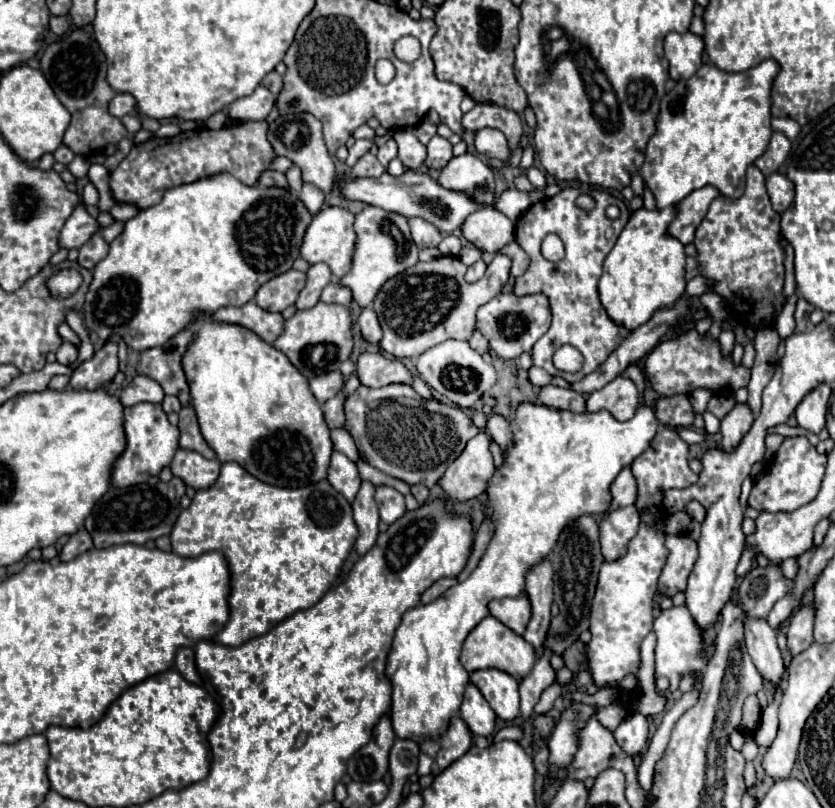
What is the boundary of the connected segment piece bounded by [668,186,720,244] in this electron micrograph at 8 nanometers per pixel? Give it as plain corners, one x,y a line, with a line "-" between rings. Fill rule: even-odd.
704,186
686,196
680,204
676,204
676,218
668,226
668,234
682,244
690,244
696,224
700,224
704,212
708,212
708,206
716,196
720,196
720,192
716,192
712,186

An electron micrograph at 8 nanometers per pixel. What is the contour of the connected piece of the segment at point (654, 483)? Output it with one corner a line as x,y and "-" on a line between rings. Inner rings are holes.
660,426
650,446
632,462
632,472
638,482
638,502
636,508
658,508
660,492
668,488
688,488
696,482
696,474
688,466
688,444
680,440
676,430

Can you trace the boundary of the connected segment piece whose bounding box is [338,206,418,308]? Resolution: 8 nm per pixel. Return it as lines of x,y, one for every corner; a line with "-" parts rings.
366,206
360,214
356,214
354,232
356,232
356,250
352,258
352,268
348,274
338,278
338,284
350,288
354,302
364,308
372,306
378,290
386,280
418,264
418,248
416,244
412,244
408,220
400,214
386,212
378,206

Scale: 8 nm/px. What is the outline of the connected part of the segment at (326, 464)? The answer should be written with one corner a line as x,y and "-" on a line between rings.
202,316
196,322
194,342
188,346
182,362
202,436
222,464
236,462
258,480
280,488
302,488
326,480
334,452
332,440
328,438
330,430
324,422
320,404
308,388
308,380
292,368
290,360
280,350
260,340
248,328
210,322
208,316

